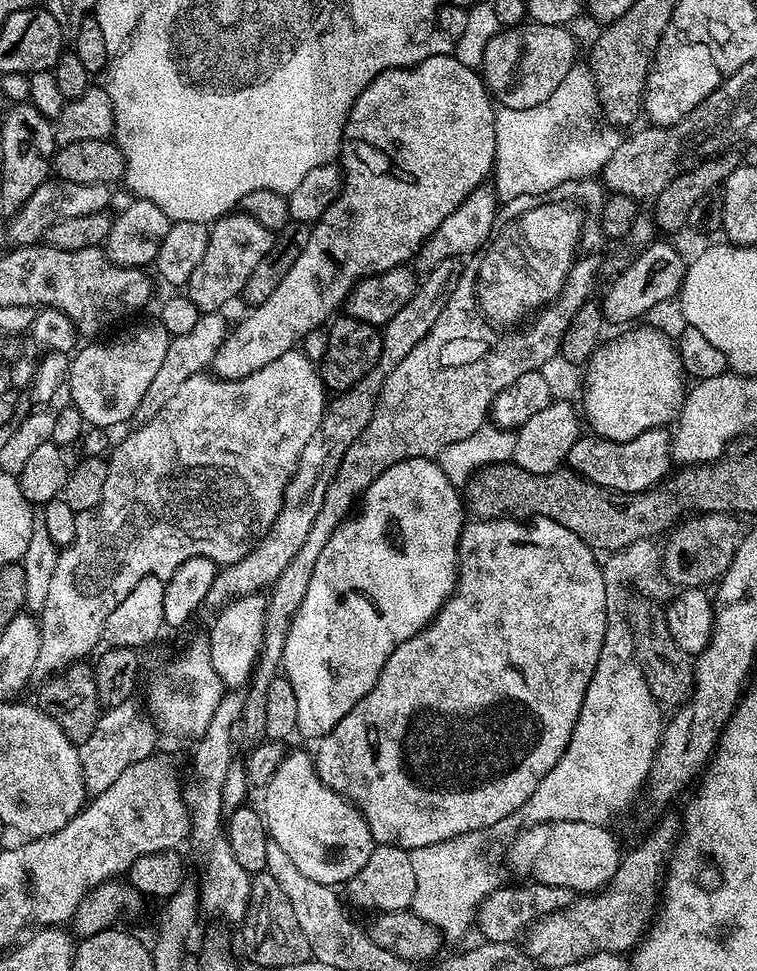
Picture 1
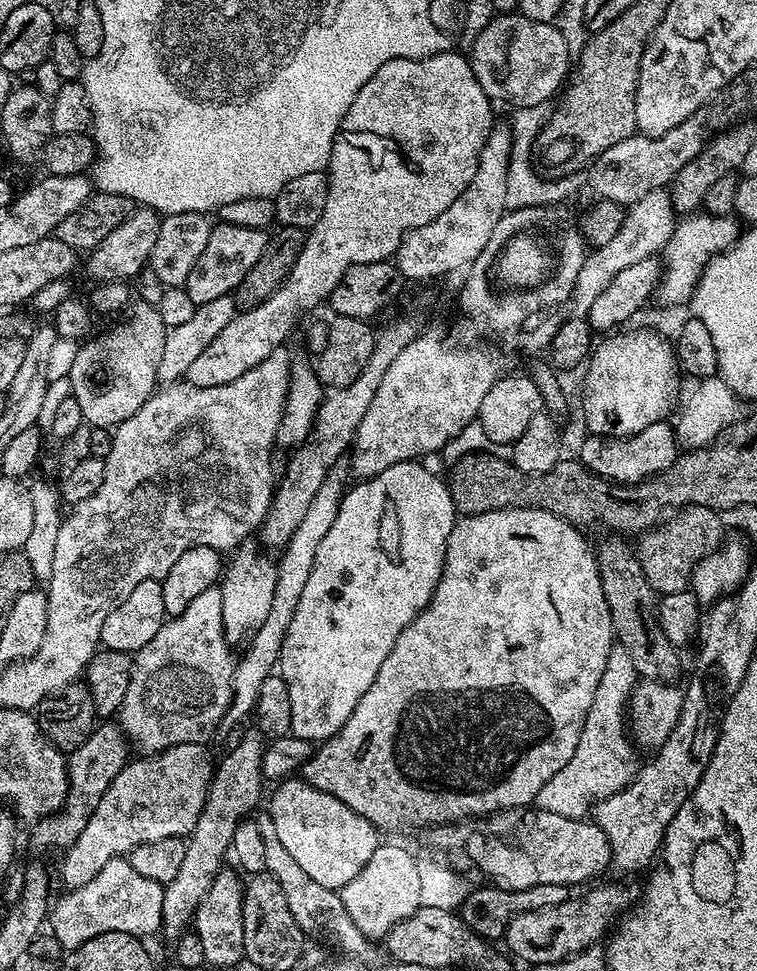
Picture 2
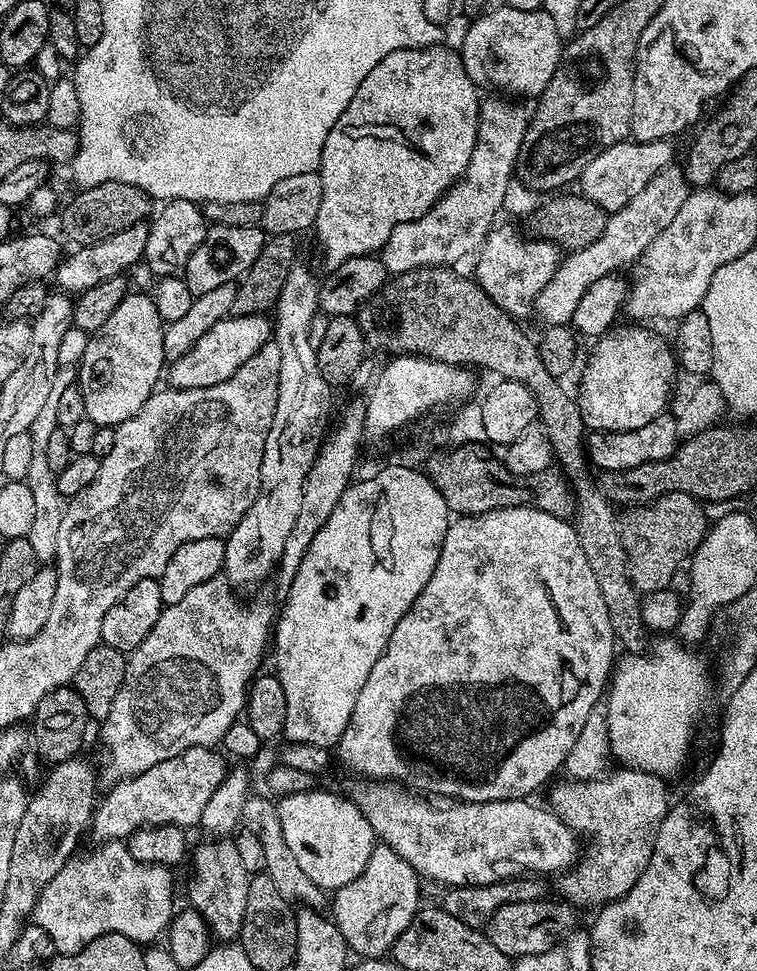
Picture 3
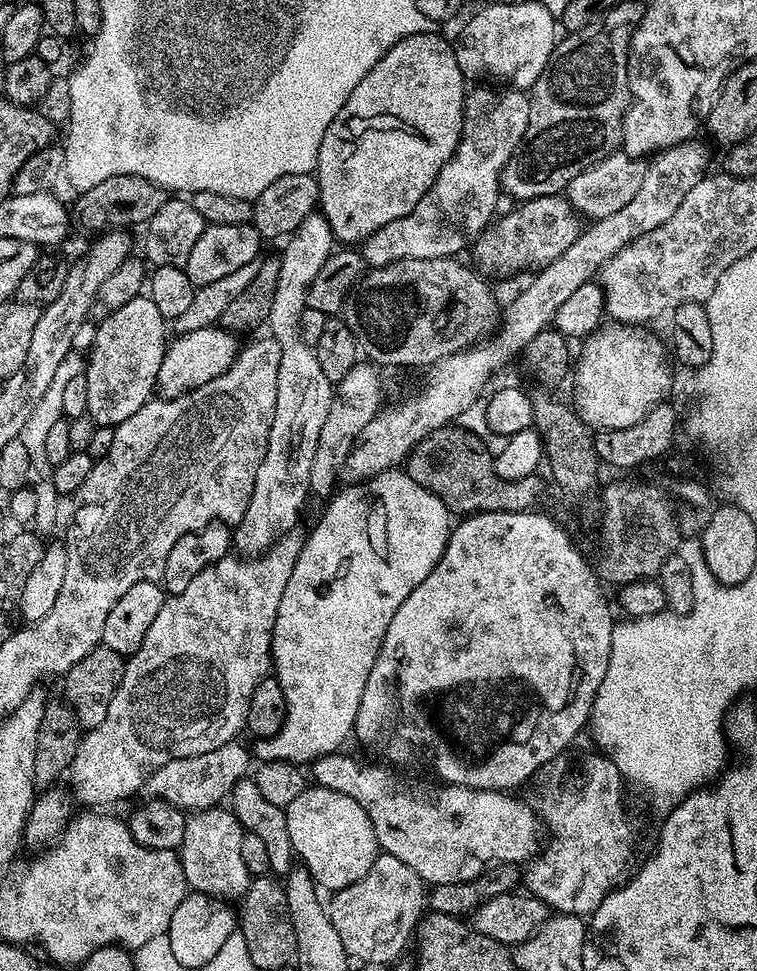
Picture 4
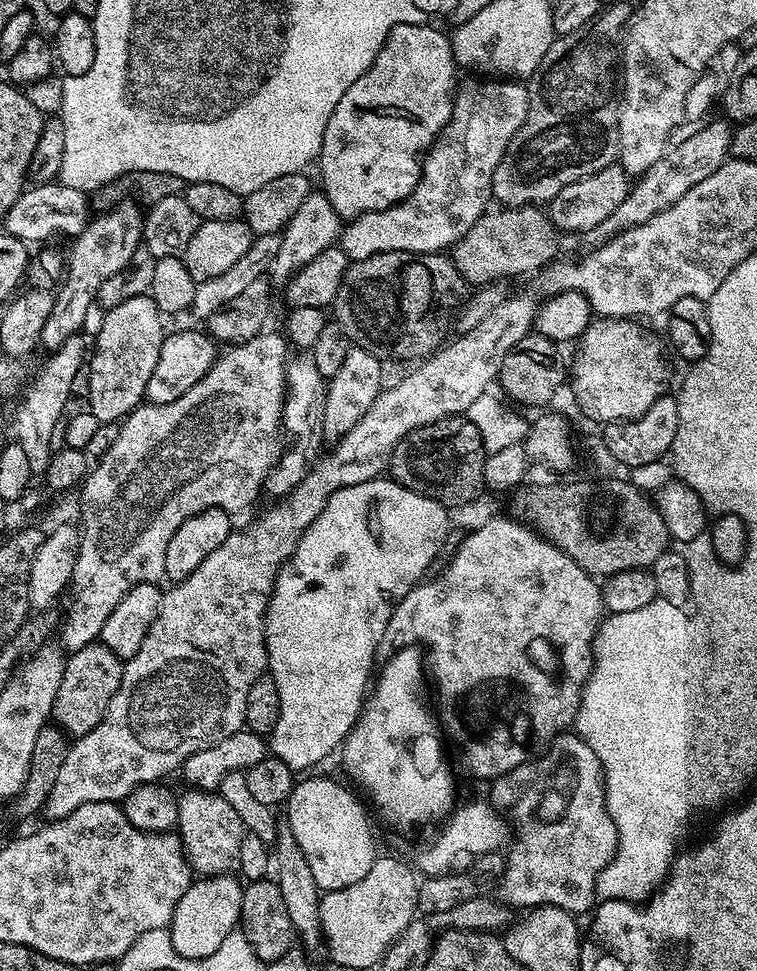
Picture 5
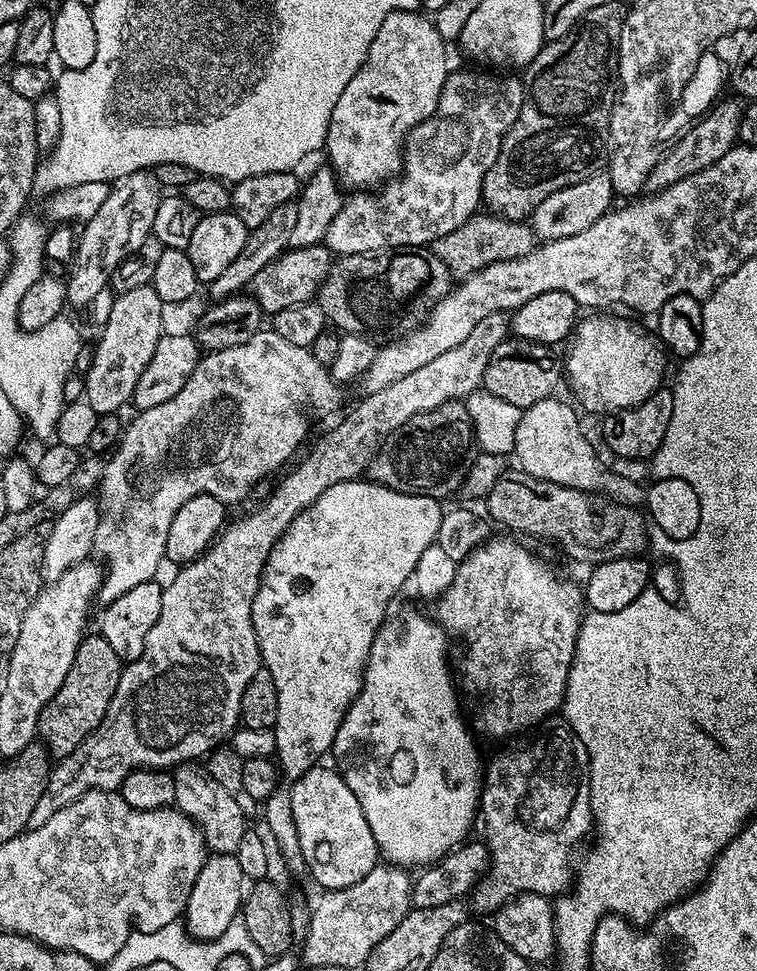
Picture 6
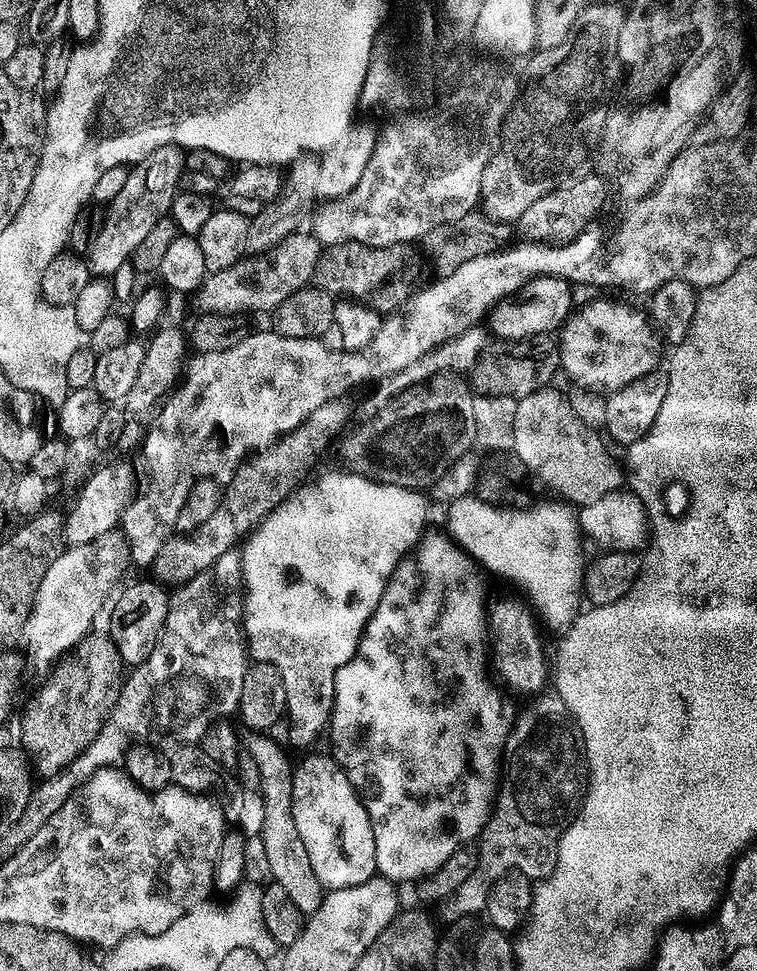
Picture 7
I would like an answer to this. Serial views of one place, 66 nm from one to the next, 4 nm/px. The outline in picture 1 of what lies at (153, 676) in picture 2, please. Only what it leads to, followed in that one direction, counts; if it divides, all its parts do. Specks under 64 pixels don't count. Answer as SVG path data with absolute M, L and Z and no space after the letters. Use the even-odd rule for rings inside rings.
M200 638L185 650L181 660L174 661L165 672L157 674L152 684L152 723L161 733L198 738L206 734L206 726L210 726L210 718L214 718L214 710L218 710L218 702L222 702L225 694L218 670L214 670L210 662L208 641Z

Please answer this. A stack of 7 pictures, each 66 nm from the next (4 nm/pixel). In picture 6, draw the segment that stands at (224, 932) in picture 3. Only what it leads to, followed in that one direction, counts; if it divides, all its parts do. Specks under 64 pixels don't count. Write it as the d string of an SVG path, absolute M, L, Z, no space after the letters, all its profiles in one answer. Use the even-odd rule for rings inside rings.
M196 762L181 764L172 772L174 778L175 807L185 812L194 820L204 835L204 843L213 853L235 853L238 842L242 842L242 834L246 830L244 816L246 809L238 806L238 802L214 778L208 775L207 767Z

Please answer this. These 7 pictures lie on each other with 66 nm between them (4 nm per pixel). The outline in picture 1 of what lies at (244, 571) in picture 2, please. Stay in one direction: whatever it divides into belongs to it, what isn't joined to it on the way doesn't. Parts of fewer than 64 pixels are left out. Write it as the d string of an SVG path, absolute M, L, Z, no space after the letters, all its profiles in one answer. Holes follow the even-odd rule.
M253 594L251 596L237 596L228 601L223 608L219 609L216 621L212 629L206 633L208 649L210 650L210 662L214 670L218 670L218 678L224 683L225 689L240 690L247 685L252 669L255 667L257 658L260 657L260 646L264 637L264 623L268 613L268 602L263 595Z

